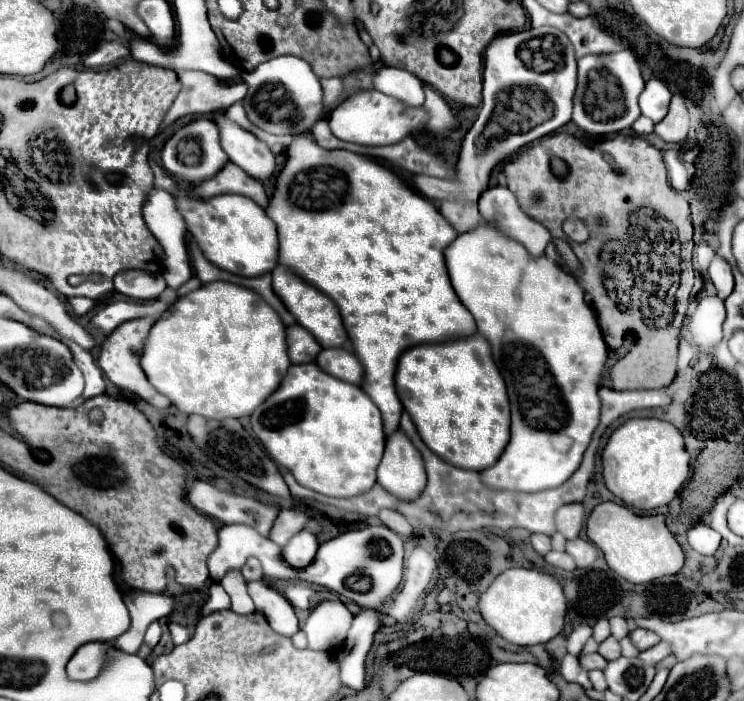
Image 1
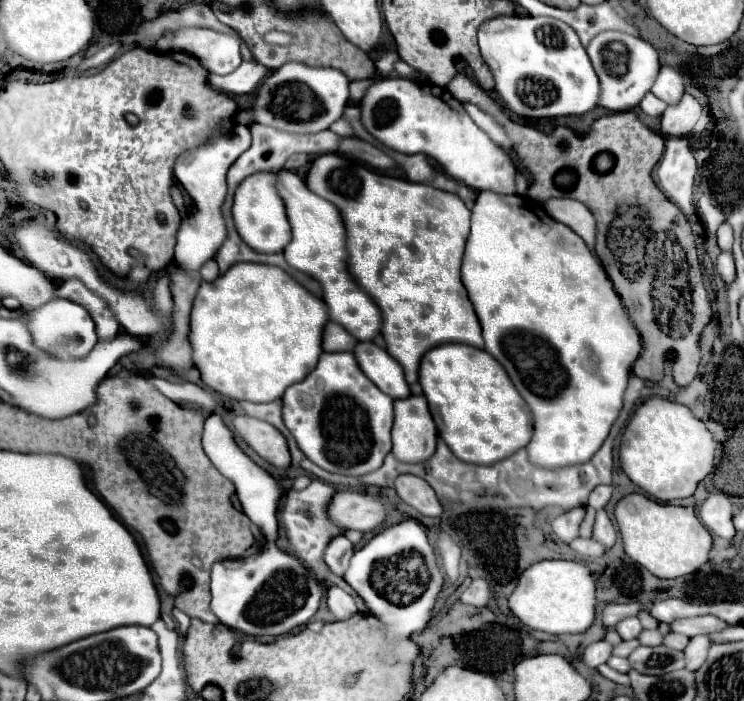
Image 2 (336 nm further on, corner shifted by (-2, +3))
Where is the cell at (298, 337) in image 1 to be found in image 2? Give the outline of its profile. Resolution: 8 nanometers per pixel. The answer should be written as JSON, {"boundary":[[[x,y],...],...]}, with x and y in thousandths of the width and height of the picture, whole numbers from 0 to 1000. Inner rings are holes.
{"boundary":[[[441,459],[433,474],[433,499],[435,502],[473,502],[478,494],[478,482],[470,479],[462,468],[449,459]]]}

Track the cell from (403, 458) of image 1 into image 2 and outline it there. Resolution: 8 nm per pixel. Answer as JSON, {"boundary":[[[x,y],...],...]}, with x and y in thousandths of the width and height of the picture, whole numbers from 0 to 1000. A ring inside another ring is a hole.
{"boundary":[[[570,565],[530,571],[527,648],[535,659],[573,659],[586,642],[586,608]]]}

